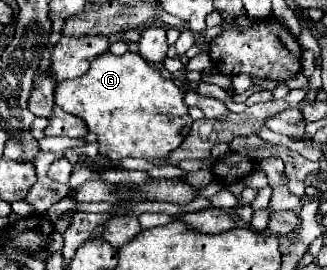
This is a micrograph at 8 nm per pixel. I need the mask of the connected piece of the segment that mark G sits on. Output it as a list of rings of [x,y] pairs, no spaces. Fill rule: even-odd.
[[[103,52],[91,62],[91,68],[75,78],[75,80],[61,80],[55,84],[55,104],[69,114],[75,114],[85,120],[89,132],[95,132],[101,142],[99,154],[105,156],[113,166],[119,164],[121,158],[135,156],[135,158],[167,158],[169,152],[181,146],[183,136],[187,136],[187,128],[191,128],[193,120],[187,112],[187,104],[183,102],[183,90],[179,90],[169,78],[161,78],[159,68],[147,64],[137,52],[125,52],[123,56],[115,56],[111,52]]]

